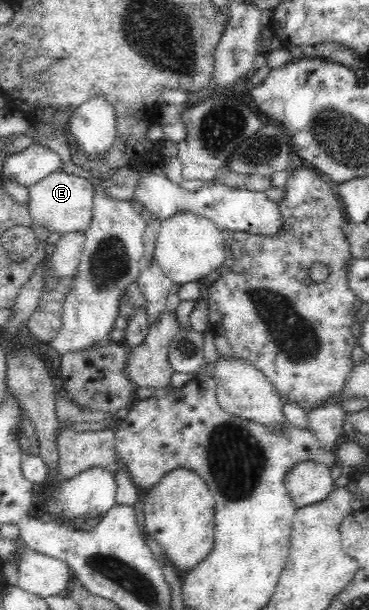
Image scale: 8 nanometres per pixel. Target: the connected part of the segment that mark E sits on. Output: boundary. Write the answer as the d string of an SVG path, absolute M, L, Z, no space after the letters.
M53 171L28 188L27 208L32 221L50 232L86 231L92 219L94 185L88 179L74 173Z

